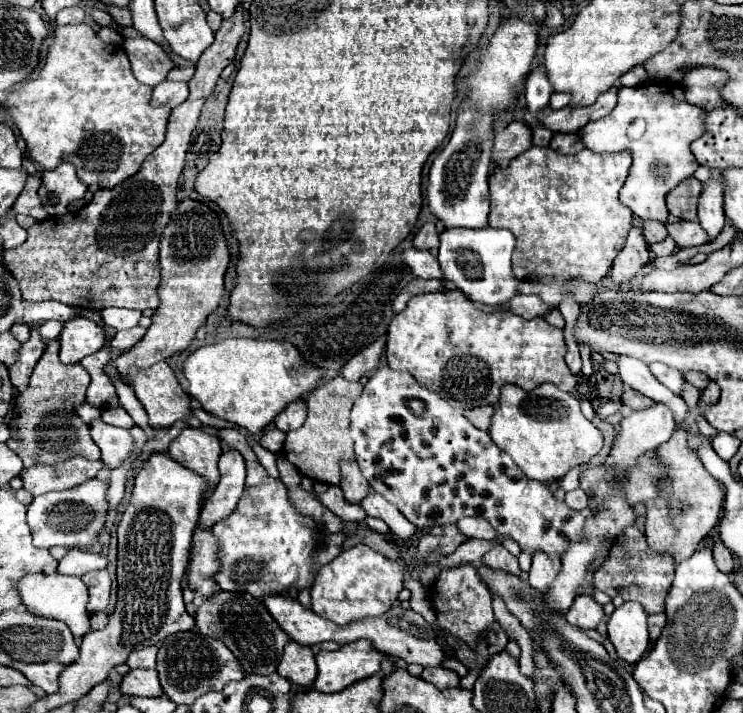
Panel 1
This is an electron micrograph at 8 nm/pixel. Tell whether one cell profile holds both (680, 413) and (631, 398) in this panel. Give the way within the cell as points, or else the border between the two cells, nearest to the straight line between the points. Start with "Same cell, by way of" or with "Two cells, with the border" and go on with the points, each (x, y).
Two cells, with the border (627, 388), (633, 388), (635, 391), (638, 391), (639, 393), (642, 393), (643, 395), (650, 397), (651, 399), (653, 399), (655, 403)

